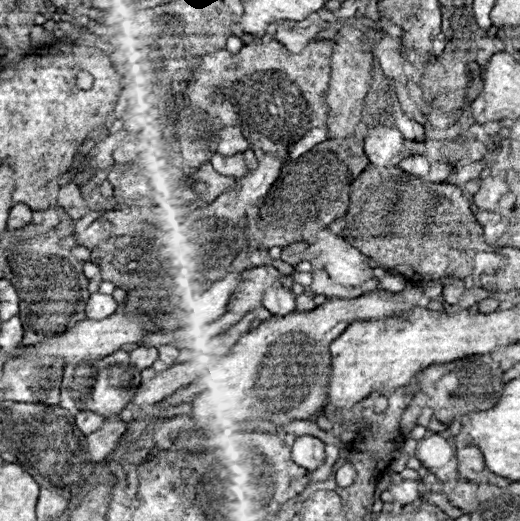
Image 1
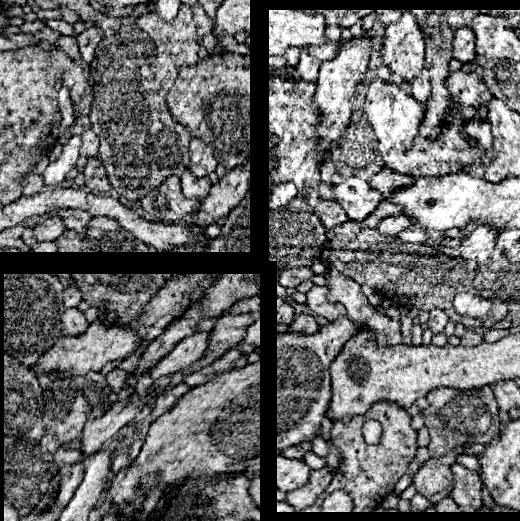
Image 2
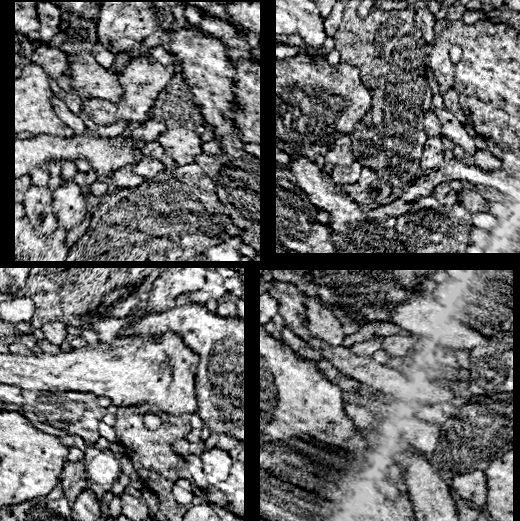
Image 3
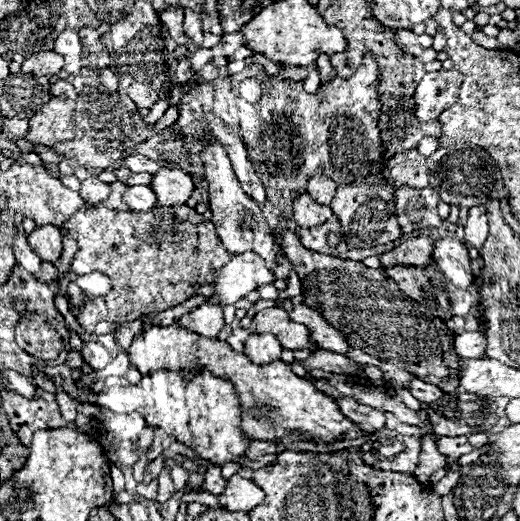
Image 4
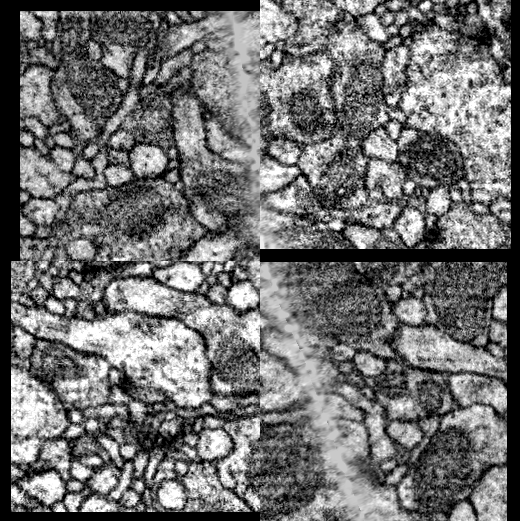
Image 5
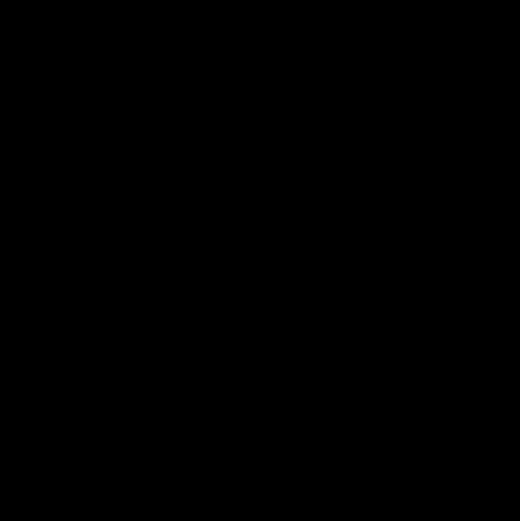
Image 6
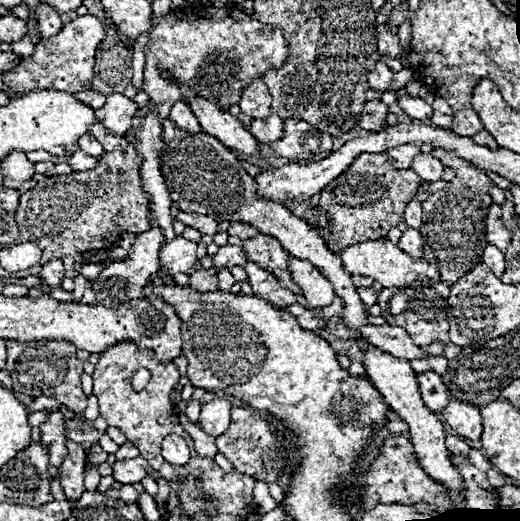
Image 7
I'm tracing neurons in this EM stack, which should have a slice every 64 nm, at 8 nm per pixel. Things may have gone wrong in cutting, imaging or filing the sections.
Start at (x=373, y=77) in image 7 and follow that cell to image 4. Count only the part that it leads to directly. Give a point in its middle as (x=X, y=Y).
(x=285, y=139)

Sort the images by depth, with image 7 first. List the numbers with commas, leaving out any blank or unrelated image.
7, 2, 3, 1, 5, 4

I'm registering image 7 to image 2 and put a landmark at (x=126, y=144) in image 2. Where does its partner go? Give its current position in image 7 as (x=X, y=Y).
(x=340, y=88)

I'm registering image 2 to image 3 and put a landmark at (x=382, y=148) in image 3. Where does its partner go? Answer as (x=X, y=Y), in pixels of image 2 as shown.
(x=154, y=161)

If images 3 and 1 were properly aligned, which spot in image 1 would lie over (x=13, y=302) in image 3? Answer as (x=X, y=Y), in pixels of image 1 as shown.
(x=493, y=256)

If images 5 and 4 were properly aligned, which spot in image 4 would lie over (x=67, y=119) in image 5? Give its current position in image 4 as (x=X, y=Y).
(x=81, y=142)

